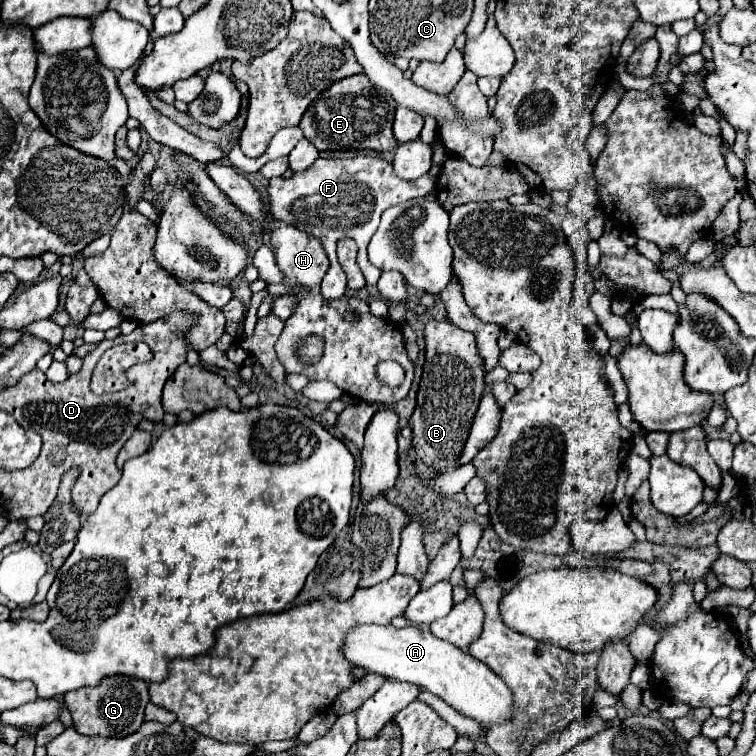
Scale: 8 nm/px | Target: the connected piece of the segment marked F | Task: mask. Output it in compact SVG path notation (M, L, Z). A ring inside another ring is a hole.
M352 157L352 159L318 159L308 173L294 173L292 179L270 179L270 217L288 221L298 229L304 229L318 237L328 253L330 269L321 283L321 294L326 299L338 299L347 289L347 277L340 269L336 257L336 243L350 237L358 243L360 253L366 251L372 235L378 229L380 215L396 203L404 203L416 197L436 193L436 179L424 175L418 181L400 181L392 169L392 163L380 157Z

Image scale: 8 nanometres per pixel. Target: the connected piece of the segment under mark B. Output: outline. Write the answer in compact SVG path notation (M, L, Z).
M430 321L424 329L426 335L426 363L418 391L418 405L410 419L412 423L412 447L422 459L422 463L434 467L438 473L448 473L456 469L456 461L464 449L464 441L468 437L468 429L472 425L472 417L478 409L478 403L484 393L484 361L478 355L472 333L458 329L450 321Z

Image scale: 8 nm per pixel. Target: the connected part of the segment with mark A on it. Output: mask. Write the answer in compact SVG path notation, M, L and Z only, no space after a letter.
M360 625L352 627L342 641L342 655L352 667L378 673L394 681L408 681L432 691L456 711L476 719L488 727L512 717L512 693L494 673L470 653L456 649L452 643L434 637L426 627L392 627L392 625Z

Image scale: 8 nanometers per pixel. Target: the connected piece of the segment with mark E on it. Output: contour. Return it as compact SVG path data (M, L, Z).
M366 73L346 77L320 93L302 115L300 129L318 151L358 151L370 149L378 153L392 151L398 141L392 133L396 101L392 95L370 83Z

